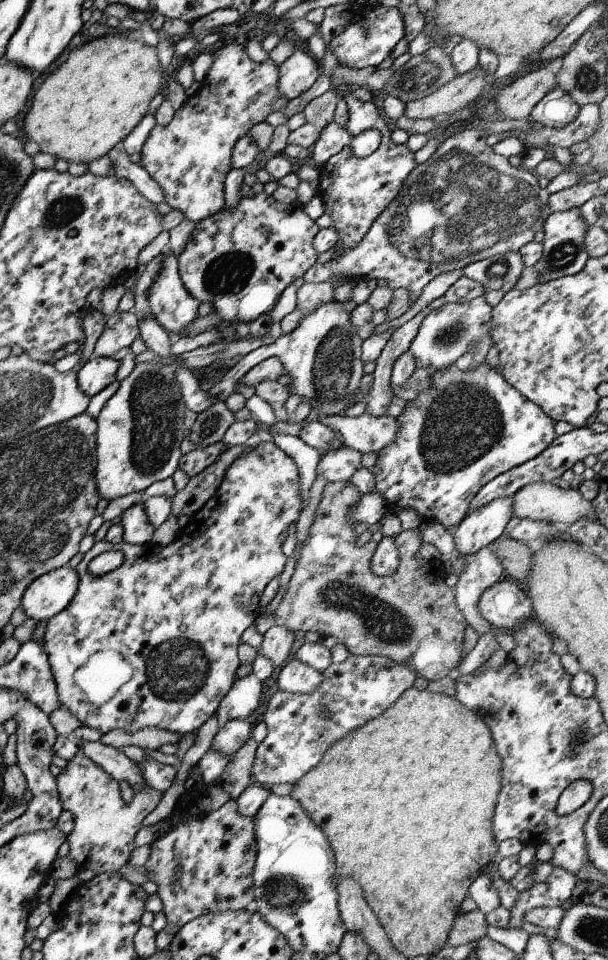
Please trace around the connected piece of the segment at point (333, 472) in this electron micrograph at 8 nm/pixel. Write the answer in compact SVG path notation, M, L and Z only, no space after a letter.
M342 445L339 449L328 451L328 453L319 460L317 476L324 476L328 482L349 481L352 475L363 467L361 463L362 455L363 454L355 448L350 448L346 445Z

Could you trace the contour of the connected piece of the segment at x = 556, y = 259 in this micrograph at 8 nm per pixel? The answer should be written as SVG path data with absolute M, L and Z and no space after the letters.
M578 207L548 215L543 226L543 253L540 260L534 265L536 272L540 274L540 283L547 283L568 275L575 275L582 270L589 257L583 245L588 227L584 224L584 220L580 218Z

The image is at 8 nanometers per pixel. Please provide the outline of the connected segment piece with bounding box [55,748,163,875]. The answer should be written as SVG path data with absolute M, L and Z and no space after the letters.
M80 748L55 779L62 806L75 818L72 832L67 838L67 856L76 860L79 869L91 870L95 875L118 872L129 863L134 853L135 836L142 828L142 820L156 808L163 794L146 786L135 792L130 802L124 802L118 788L119 782L94 764Z

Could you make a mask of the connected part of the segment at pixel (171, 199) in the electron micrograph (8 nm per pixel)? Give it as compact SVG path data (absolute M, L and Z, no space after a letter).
M240 43L234 44L219 44L216 46L215 59L211 64L208 74L204 77L204 80L201 82L201 87L191 96L187 97L184 105L174 113L173 119L170 121L170 124L166 126L156 125L154 130L151 130L150 138L143 146L141 150L141 160L138 164L142 165L144 170L149 172L149 175L152 177L152 180L162 189L164 193L164 202L170 206L170 208L182 212L183 216L192 222L200 222L205 218L211 217L216 213L220 212L226 205L226 180L227 174L230 172L231 168L231 156L232 149L234 145L240 138L244 137L247 132L258 123L264 121L266 116L276 110L283 110L286 108L289 101L280 94L278 84L279 84L279 67L274 63L267 60L265 63L257 64L254 63L246 54L245 46Z

